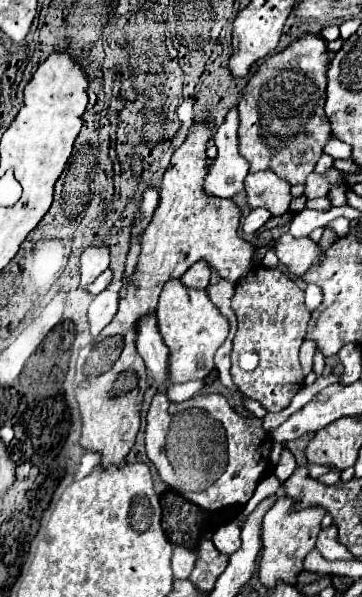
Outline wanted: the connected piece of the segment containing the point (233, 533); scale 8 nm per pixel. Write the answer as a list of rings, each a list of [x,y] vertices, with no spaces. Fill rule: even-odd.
[[[230,522],[230,524],[224,524],[224,526],[220,526],[216,532],[214,532],[214,536],[212,536],[212,542],[214,542],[214,546],[222,552],[222,554],[234,554],[238,548],[240,548],[240,544],[242,544],[242,540],[240,540],[240,526],[236,524],[236,522]]]

